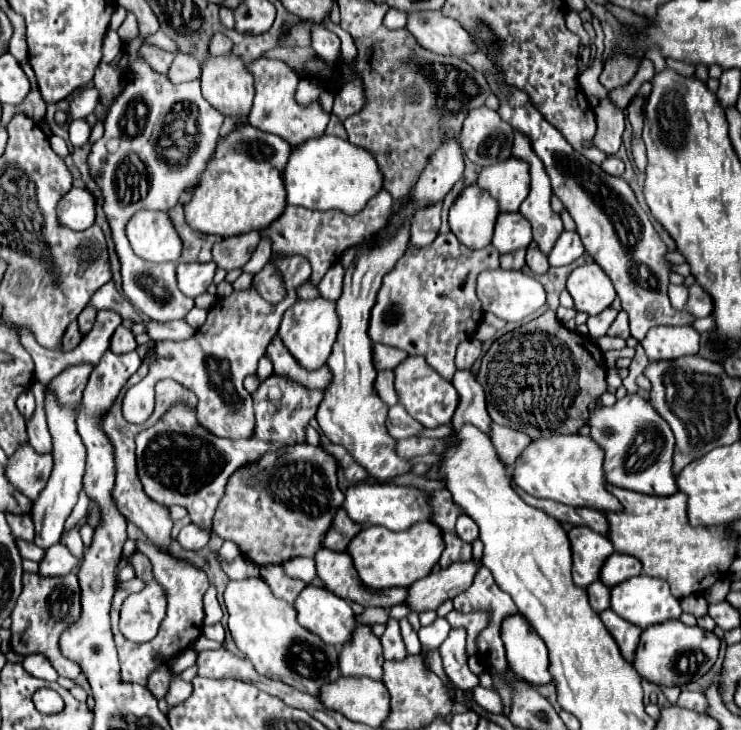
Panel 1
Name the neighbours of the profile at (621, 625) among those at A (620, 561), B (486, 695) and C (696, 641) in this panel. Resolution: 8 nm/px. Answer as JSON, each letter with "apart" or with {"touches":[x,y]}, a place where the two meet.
{"A":"apart","B":"apart","C":{"touches":[637,646]}}

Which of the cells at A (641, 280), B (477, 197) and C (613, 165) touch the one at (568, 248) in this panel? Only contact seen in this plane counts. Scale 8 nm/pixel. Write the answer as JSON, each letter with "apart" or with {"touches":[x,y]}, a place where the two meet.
{"A":{"touches":[581,241]},"B":"apart","C":"apart"}

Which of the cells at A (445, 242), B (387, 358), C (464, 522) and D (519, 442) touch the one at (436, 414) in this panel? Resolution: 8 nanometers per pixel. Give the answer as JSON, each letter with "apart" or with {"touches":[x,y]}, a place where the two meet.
{"A":{"touches":[432,367]},"B":{"touches":[402,362]},"C":"apart","D":"apart"}

